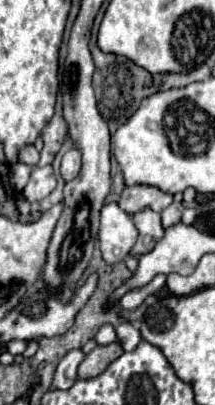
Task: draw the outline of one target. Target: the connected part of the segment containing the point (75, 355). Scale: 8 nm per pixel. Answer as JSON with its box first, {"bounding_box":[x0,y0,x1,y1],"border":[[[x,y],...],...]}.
{"bounding_box":[53,349,83,389],"border":[[[71,349],[57,365],[55,377],[53,377],[53,389],[69,389],[77,379],[77,367],[83,361],[81,349]]]}

